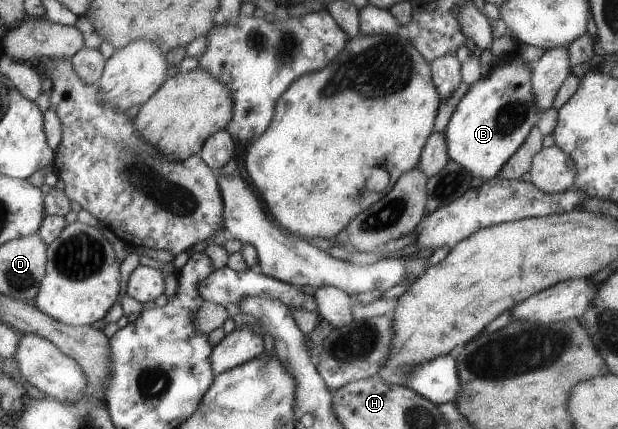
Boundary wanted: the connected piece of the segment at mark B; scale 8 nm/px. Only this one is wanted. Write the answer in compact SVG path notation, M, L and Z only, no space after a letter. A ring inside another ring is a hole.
M517 51L501 55L493 67L473 83L467 93L464 93L457 102L443 133L449 159L465 168L465 171L468 171L472 177L483 179L484 182L497 176L498 171L522 145L535 125L537 109L535 109L535 95L532 92L532 69L531 65L519 57Z

